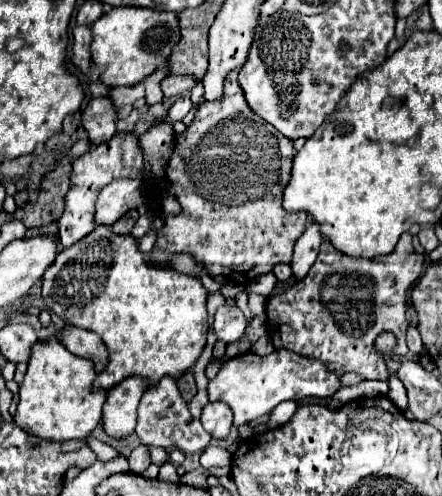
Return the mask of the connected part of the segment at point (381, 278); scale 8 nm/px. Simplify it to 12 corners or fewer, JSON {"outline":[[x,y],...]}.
{"outline":[[410,232],[390,254],[322,242],[310,272],[270,296],[276,350],[388,380],[374,338],[408,354]]}

